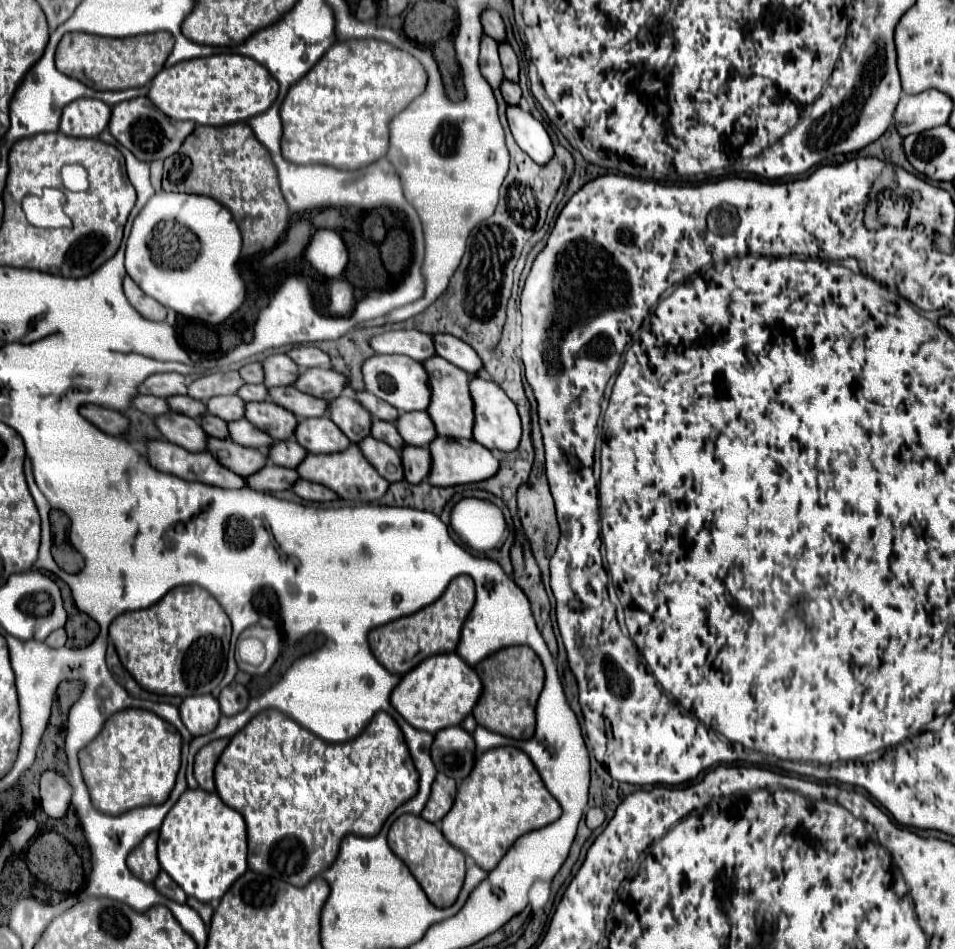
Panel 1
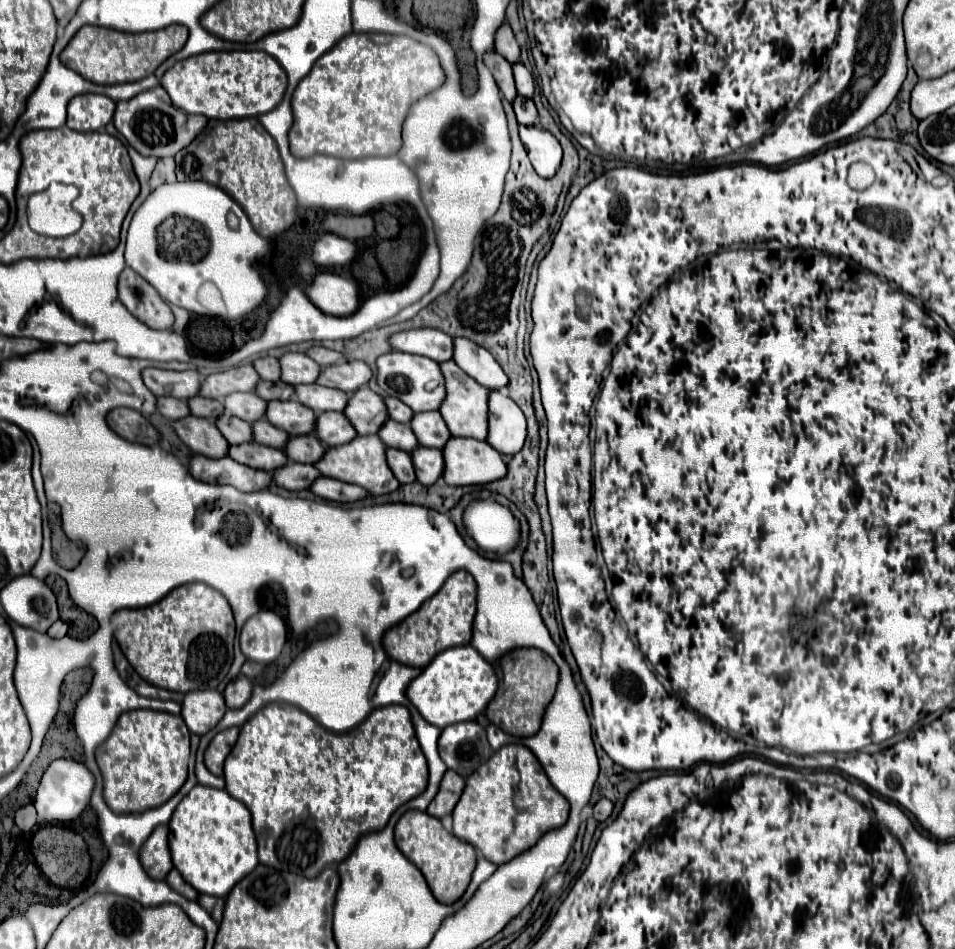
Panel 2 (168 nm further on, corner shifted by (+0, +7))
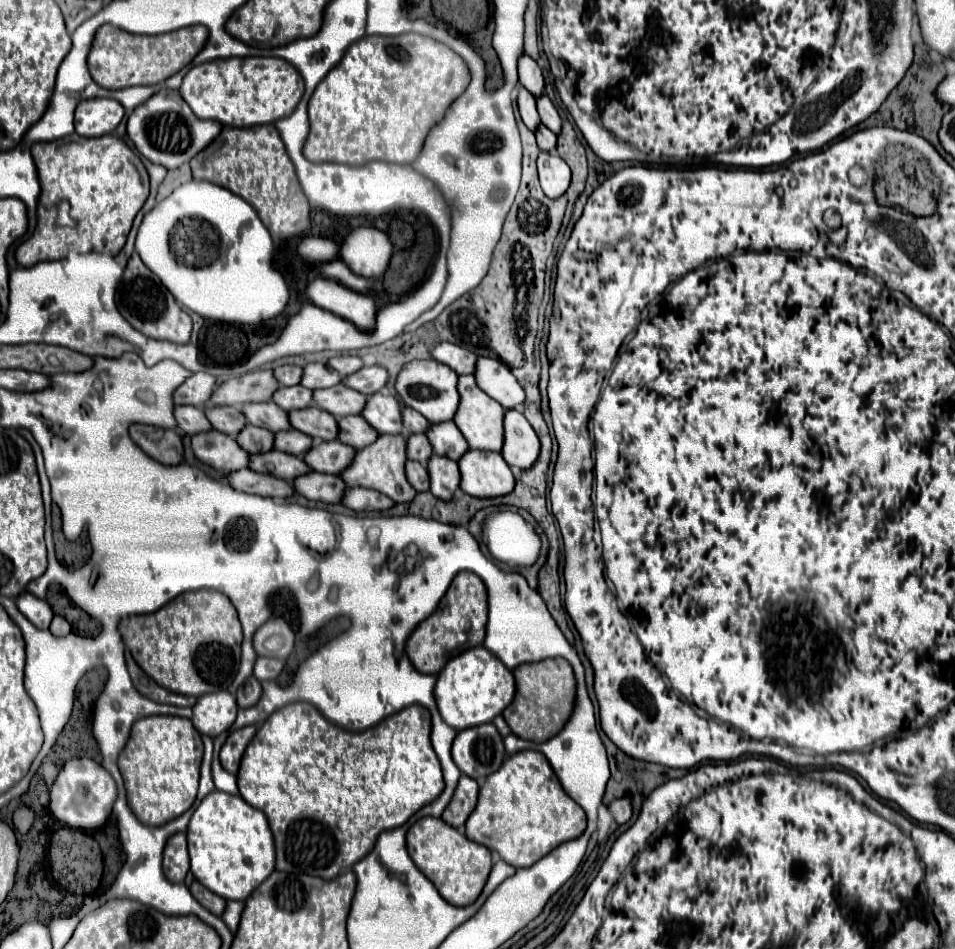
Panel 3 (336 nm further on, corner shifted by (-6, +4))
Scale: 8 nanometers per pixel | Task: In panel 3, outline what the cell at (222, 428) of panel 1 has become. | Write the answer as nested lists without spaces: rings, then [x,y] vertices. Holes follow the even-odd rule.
[[[246,425],[242,433],[238,433],[238,443],[250,453],[268,453],[274,449],[274,433],[268,429],[260,429],[254,425]]]

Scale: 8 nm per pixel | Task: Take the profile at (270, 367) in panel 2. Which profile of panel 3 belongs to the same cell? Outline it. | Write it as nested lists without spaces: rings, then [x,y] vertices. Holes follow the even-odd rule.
[[[282,365],[274,369],[274,375],[282,385],[298,385],[302,381],[302,367]]]

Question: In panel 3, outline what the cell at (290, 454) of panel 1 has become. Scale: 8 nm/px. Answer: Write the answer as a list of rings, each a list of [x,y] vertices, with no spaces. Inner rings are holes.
[[[322,441],[312,447],[304,455],[304,461],[318,473],[332,473],[340,475],[344,469],[352,465],[352,459],[356,457],[354,447],[346,447],[340,441]]]

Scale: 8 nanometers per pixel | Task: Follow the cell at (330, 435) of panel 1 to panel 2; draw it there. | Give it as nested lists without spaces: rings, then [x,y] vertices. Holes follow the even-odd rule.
[[[326,412],[316,418],[314,434],[318,434],[318,440],[322,440],[322,444],[332,448],[354,440],[356,430],[350,426],[348,418],[342,412]]]

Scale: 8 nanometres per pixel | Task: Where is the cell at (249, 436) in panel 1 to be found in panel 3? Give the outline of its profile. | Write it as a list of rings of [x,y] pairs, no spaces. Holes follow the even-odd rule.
[[[296,429],[276,433],[276,443],[274,443],[274,447],[278,451],[292,453],[292,455],[298,455],[298,457],[306,455],[306,451],[310,451],[312,445],[314,445],[314,439],[304,435],[302,431],[296,431]]]

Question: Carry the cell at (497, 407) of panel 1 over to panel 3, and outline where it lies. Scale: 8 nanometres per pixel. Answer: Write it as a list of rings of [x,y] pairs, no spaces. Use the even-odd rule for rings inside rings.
[[[510,409],[504,417],[504,447],[502,457],[510,467],[530,469],[540,455],[540,441],[526,417]]]

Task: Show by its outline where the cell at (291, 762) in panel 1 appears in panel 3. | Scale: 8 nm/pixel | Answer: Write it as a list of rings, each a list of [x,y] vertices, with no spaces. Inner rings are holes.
[[[290,703],[274,711],[246,747],[238,771],[240,795],[264,811],[276,841],[276,869],[334,879],[368,851],[382,831],[404,825],[444,789],[442,765],[430,743],[432,717],[422,705],[410,705],[364,731],[346,731],[328,721],[312,703]]]

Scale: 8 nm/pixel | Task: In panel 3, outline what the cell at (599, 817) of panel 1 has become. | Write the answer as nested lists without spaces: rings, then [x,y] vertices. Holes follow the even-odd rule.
[[[616,799],[616,801],[612,801],[610,803],[610,811],[612,811],[612,815],[614,815],[618,825],[624,825],[632,817],[632,805],[630,805],[628,799]]]

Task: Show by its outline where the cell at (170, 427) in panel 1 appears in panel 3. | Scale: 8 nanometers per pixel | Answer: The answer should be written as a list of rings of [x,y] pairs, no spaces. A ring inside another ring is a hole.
[[[220,431],[194,435],[192,449],[202,463],[226,473],[246,469],[250,459],[250,455],[240,447],[240,443],[236,443],[236,437]]]

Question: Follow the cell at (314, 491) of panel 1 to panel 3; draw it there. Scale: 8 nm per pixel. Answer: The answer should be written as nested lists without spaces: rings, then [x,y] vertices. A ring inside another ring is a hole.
[[[360,487],[348,489],[342,503],[352,511],[386,511],[386,509],[396,505],[390,497],[382,495],[380,491],[360,489]]]

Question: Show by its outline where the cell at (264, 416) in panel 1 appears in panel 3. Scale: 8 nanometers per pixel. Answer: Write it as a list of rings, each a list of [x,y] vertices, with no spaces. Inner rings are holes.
[[[308,407],[308,409],[296,409],[288,413],[290,425],[310,437],[318,437],[322,441],[334,441],[338,437],[338,423],[334,415],[330,415],[324,409]]]

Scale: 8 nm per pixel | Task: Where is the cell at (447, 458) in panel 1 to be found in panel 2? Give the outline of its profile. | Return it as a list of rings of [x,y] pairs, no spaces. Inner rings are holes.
[[[450,438],[444,454],[442,478],[450,486],[486,484],[506,476],[506,462],[486,440]]]

